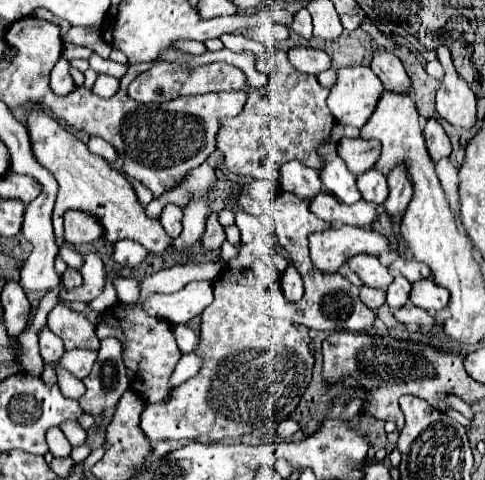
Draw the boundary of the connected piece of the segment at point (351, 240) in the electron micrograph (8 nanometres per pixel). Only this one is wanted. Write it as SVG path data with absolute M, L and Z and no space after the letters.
M341 225L309 235L311 261L319 271L335 273L349 257L367 253L377 255L389 249L389 241L373 229Z

